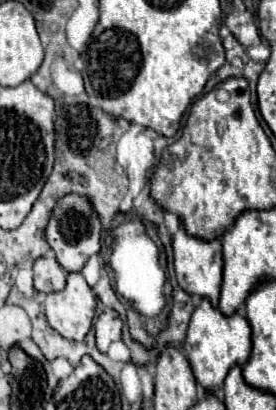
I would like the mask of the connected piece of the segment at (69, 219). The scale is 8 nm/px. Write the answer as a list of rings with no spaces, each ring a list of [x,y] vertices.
[[[67,194],[67,198],[61,198],[47,224],[45,236],[49,246],[57,254],[57,262],[67,272],[81,272],[85,262],[101,250],[101,222],[95,210],[91,210],[91,204],[85,198],[79,198],[77,194]]]

